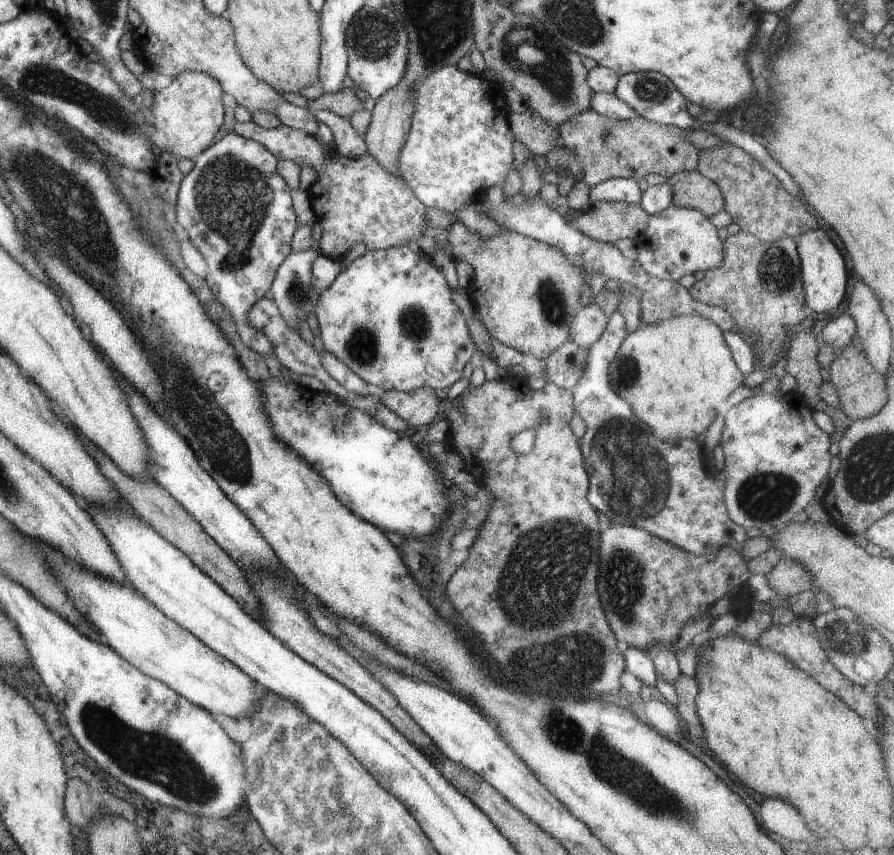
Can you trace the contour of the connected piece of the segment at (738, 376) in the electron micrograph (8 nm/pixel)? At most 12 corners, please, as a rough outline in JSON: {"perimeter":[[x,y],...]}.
{"perimeter":[[694,313],[624,338],[608,372],[660,440],[704,436],[745,378]]}

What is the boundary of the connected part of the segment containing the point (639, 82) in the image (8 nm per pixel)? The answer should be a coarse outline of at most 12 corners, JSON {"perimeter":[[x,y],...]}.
{"perimeter":[[656,71],[620,75],[614,94],[648,121],[690,130],[703,123]]}

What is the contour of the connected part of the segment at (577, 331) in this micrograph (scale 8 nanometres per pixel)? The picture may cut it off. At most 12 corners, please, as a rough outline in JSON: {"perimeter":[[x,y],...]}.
{"perimeter":[[596,303],[580,307],[568,339],[592,346],[608,326]]}

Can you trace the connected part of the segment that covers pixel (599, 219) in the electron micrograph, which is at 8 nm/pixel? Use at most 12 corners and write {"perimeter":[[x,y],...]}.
{"perimeter":[[598,201],[575,210],[594,240],[635,239],[648,228],[638,204]]}

